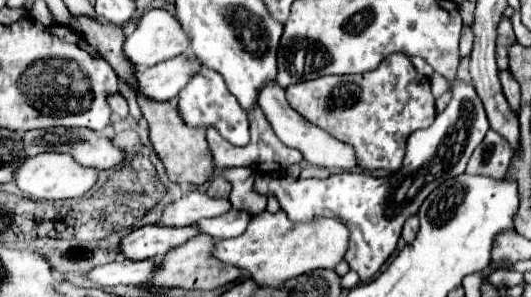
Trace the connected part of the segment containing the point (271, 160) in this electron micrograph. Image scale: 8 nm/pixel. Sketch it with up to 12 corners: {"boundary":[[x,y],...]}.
{"boundary":[[261,108],[249,112],[251,140],[227,144],[213,128],[207,142],[217,168],[277,172],[303,160],[273,132]]}

